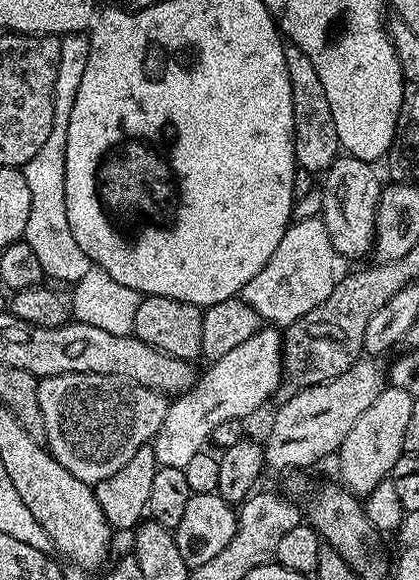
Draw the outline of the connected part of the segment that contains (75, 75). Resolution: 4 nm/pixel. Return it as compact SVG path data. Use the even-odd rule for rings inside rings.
M70 32L61 37L59 46L59 70L55 78L55 94L53 95L53 125L51 134L47 134L47 142L43 142L39 154L31 158L24 166L27 187L31 190L31 214L27 218L27 230L24 240L35 250L35 255L43 266L46 277L51 281L63 280L67 286L76 284L91 267L91 261L83 250L79 250L79 242L75 242L75 234L71 234L71 222L67 222L67 198L65 197L65 162L67 160L67 122L71 122L71 110L75 106L75 94L79 94L79 82L83 82L83 70L87 70L87 54L89 53L88 35Z

